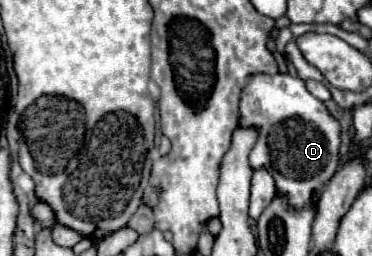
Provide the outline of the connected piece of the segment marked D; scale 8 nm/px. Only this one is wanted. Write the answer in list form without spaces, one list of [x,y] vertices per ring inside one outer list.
[[[252,75],[248,85],[242,89],[240,95],[240,127],[254,127],[258,131],[258,141],[250,151],[250,167],[256,169],[266,169],[276,183],[276,195],[284,197],[288,207],[292,209],[302,209],[306,203],[312,201],[314,191],[322,189],[332,175],[340,167],[340,121],[334,119],[326,105],[316,99],[314,95],[308,93],[304,81],[300,77],[290,77],[290,75]]]

